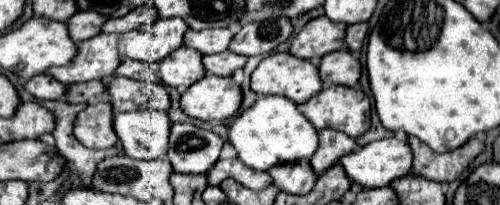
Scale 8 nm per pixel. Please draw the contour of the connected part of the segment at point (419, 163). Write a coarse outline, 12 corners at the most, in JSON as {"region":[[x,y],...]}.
{"region":[[474,136],[462,148],[432,152],[408,138],[414,174],[434,182],[456,180],[484,152]]}

